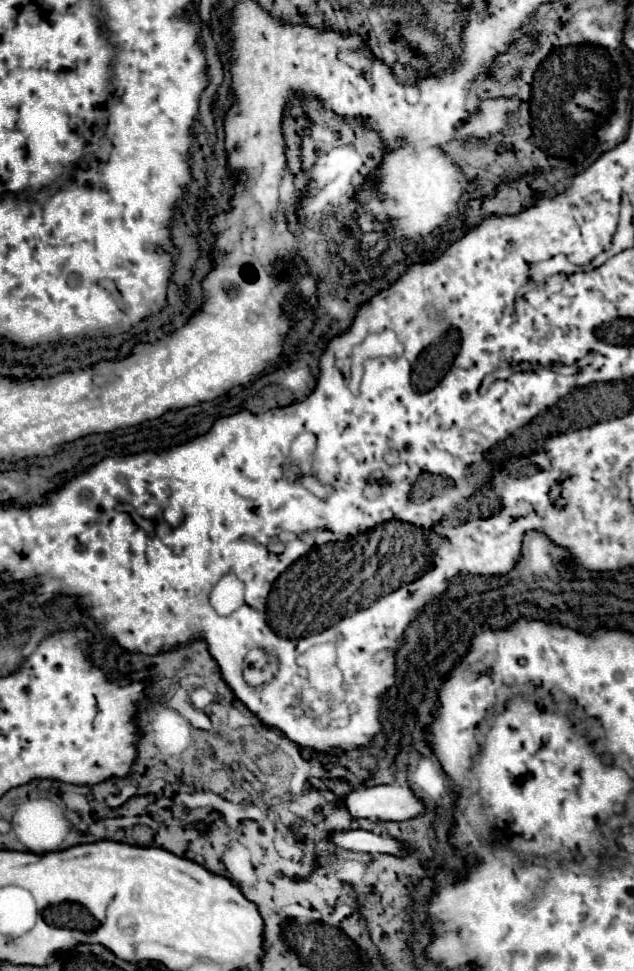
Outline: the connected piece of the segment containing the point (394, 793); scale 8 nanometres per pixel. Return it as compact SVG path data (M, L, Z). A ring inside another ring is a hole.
M373 786L373 788L357 788L343 798L343 806L355 818L379 818L379 820L409 820L423 812L423 804L413 796L413 792L405 786Z

